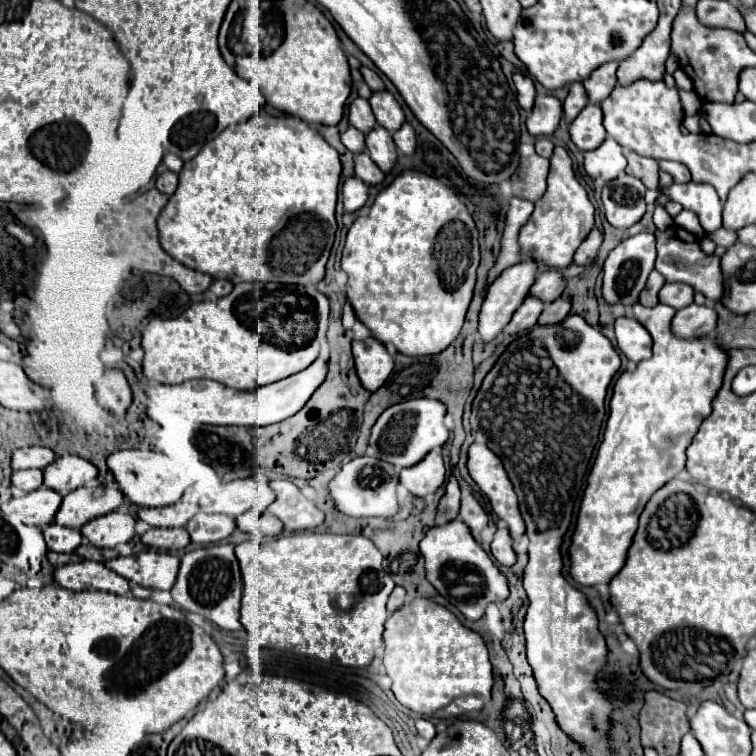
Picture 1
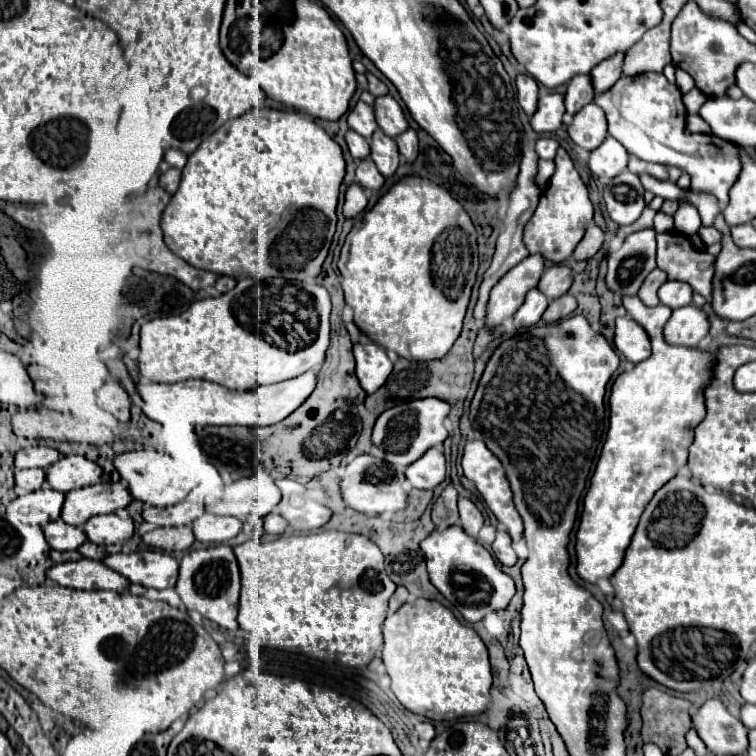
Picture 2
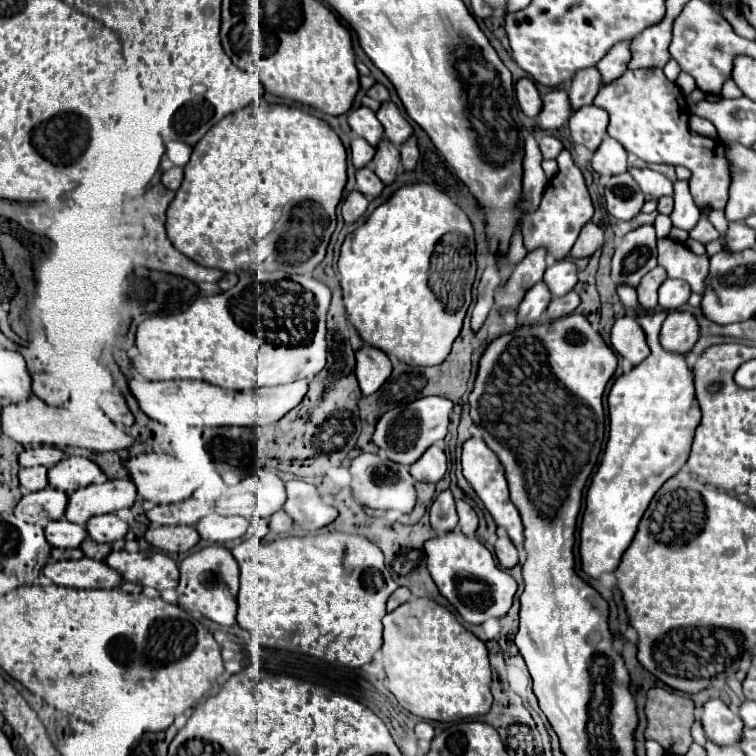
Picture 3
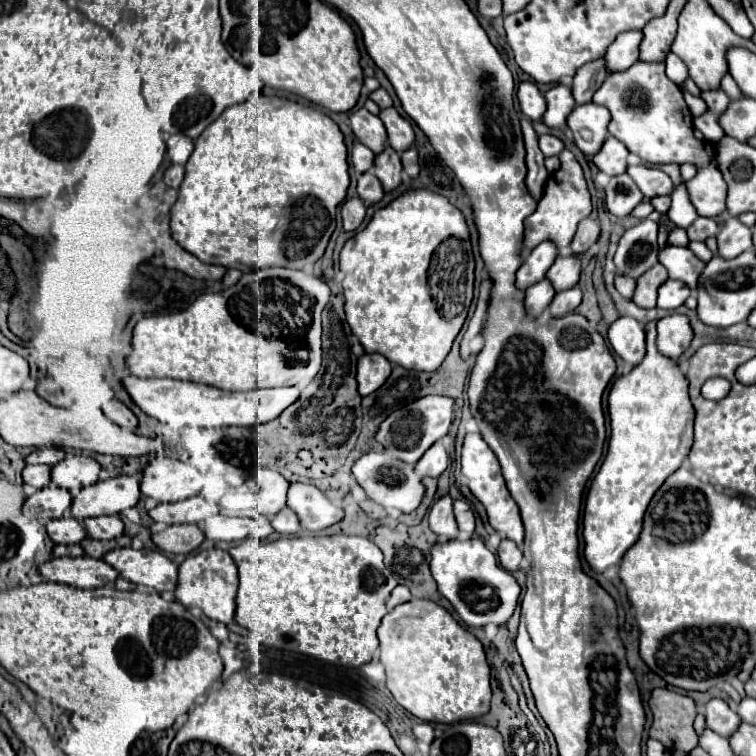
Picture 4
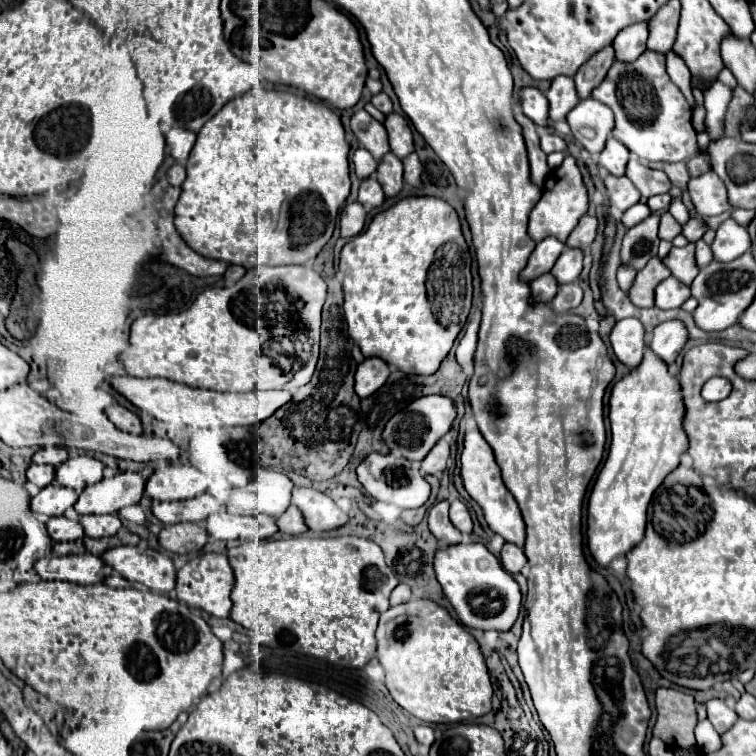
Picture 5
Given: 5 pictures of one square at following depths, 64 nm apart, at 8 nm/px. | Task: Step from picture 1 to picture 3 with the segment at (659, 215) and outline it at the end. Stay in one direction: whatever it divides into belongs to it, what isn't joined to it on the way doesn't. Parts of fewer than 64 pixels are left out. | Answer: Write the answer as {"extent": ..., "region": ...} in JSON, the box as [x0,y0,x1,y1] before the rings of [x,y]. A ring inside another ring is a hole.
{"extent":[654,216,672,238],"region":[[[658,216],[656,222],[654,222],[654,228],[656,228],[656,232],[658,232],[658,238],[666,238],[668,232],[670,232],[670,228],[672,228],[670,216]]]}

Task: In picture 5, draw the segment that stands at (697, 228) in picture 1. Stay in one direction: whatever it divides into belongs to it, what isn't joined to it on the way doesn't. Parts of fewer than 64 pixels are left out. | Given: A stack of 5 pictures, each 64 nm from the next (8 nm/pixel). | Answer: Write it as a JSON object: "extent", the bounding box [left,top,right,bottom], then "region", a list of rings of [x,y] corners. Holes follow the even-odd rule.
{"extent":[669,198,690,226],"region":[[[674,198],[674,200],[671,201],[669,213],[672,214],[676,221],[682,226],[690,220],[690,214],[682,202],[682,198]]]}

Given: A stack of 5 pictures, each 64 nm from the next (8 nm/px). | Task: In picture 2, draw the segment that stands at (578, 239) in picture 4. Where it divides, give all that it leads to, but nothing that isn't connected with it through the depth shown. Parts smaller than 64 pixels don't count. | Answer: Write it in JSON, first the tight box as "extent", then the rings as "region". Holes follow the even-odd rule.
{"extent":[572,224,604,260],"region":[[[592,224],[592,226],[588,226],[584,238],[574,248],[572,258],[574,260],[590,260],[600,250],[602,244],[604,244],[604,232],[596,224]]]}

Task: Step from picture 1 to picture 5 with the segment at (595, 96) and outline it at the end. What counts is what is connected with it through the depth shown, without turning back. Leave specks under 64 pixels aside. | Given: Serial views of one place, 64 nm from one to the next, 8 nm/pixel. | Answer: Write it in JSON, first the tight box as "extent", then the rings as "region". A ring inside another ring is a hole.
{"extent":[614,22,648,62],"region":[[[648,22],[644,24],[630,24],[624,28],[616,40],[614,40],[614,50],[616,50],[616,60],[622,62],[634,62],[644,50],[646,50],[646,36],[648,36]]]}

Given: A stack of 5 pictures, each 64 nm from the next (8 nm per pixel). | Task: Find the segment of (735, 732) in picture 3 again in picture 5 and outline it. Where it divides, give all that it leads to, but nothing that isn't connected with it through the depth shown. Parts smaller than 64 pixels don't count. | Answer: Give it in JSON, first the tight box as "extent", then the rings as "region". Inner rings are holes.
{"extent":[706,698,738,734],"region":[[[714,698],[714,700],[708,700],[706,706],[708,706],[708,720],[712,722],[718,734],[724,734],[726,730],[730,730],[738,720],[738,714],[732,708],[728,708],[724,700]]]}

